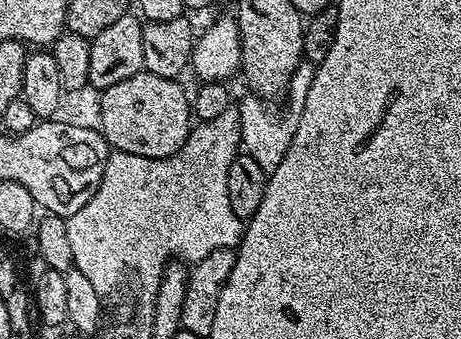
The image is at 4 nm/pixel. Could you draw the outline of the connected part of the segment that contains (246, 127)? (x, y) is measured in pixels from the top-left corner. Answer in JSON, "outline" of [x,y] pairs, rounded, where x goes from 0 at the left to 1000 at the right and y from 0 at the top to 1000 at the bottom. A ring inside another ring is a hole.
{"outline":[[[666,177],[649,186],[629,227],[629,245],[618,271],[623,304],[614,319],[601,310],[603,301],[542,274],[529,277],[531,286],[523,304],[516,301],[521,425],[529,448],[549,463],[549,475],[555,475],[570,504],[581,510],[597,504],[601,487],[616,472],[616,457],[633,425],[636,392],[642,389],[651,339],[659,330],[670,260],[683,236],[683,201],[685,195]]]}

